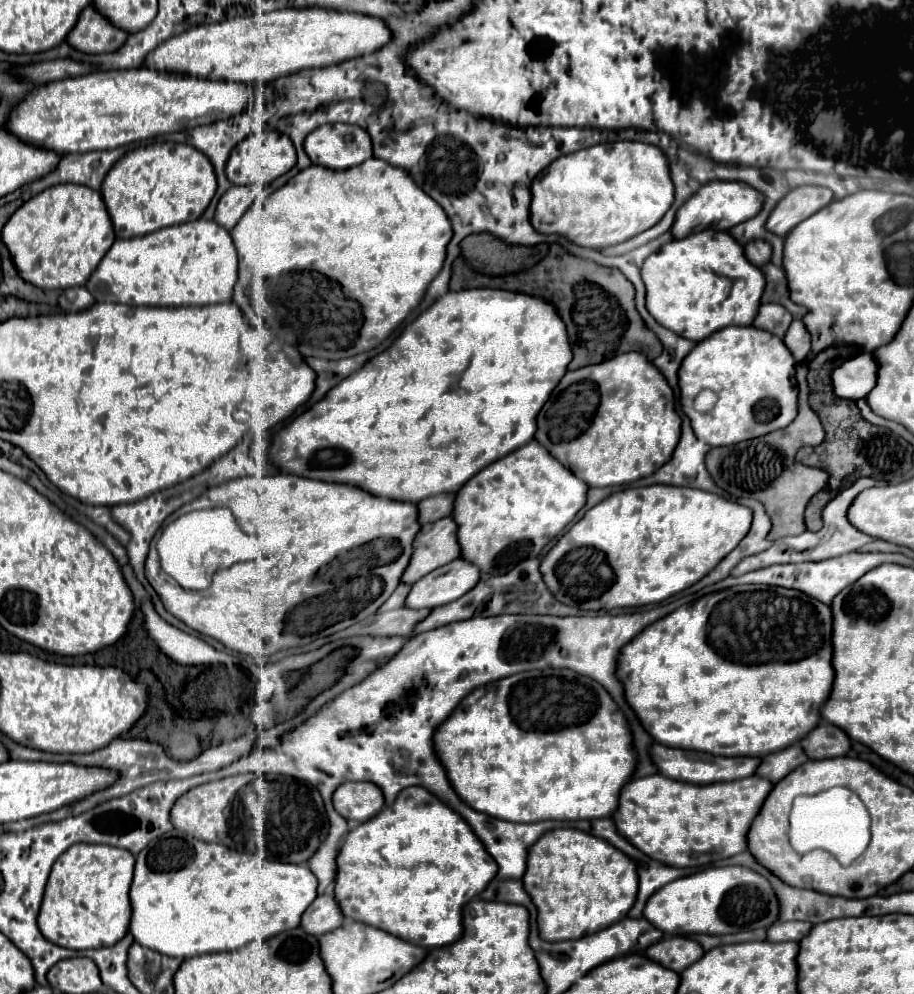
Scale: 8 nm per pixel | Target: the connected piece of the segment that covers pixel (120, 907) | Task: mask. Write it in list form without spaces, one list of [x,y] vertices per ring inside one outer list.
[[[75,843],[53,863],[37,925],[43,937],[67,949],[99,949],[117,943],[131,917],[129,885],[135,857],[119,847]]]

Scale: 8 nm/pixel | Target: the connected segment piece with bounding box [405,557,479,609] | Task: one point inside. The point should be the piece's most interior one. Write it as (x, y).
(444, 585)

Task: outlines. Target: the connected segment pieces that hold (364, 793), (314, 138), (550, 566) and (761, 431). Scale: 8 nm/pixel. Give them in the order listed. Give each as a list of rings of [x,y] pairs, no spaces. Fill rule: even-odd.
[[[343,783],[333,791],[333,807],[353,821],[367,821],[383,807],[383,793],[373,783]]]
[[[321,125],[305,139],[305,153],[313,165],[327,169],[349,169],[373,157],[371,137],[359,125]],[[345,137],[351,137],[347,141]]]
[[[651,485],[643,489],[625,489],[609,495],[591,507],[541,559],[539,571],[553,597],[565,605],[583,611],[643,607],[661,603],[663,599],[691,587],[709,573],[729,549],[735,549],[749,531],[751,509],[727,501],[715,493],[689,487]]]
[[[725,327],[707,339],[699,341],[679,367],[679,389],[681,389],[681,409],[691,419],[693,433],[697,439],[709,447],[735,445],[753,437],[773,433],[787,427],[797,415],[797,385],[795,385],[795,361],[785,343],[771,333],[765,333],[755,327]],[[701,389],[713,389],[719,395],[719,401],[711,413],[697,413],[691,405],[695,395]]]

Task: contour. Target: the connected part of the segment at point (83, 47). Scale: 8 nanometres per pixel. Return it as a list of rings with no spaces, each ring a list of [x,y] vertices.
[[[91,5],[85,7],[67,35],[67,43],[87,55],[97,55],[97,53],[111,53],[117,51],[127,39],[127,33],[113,27],[105,17],[101,17]]]

